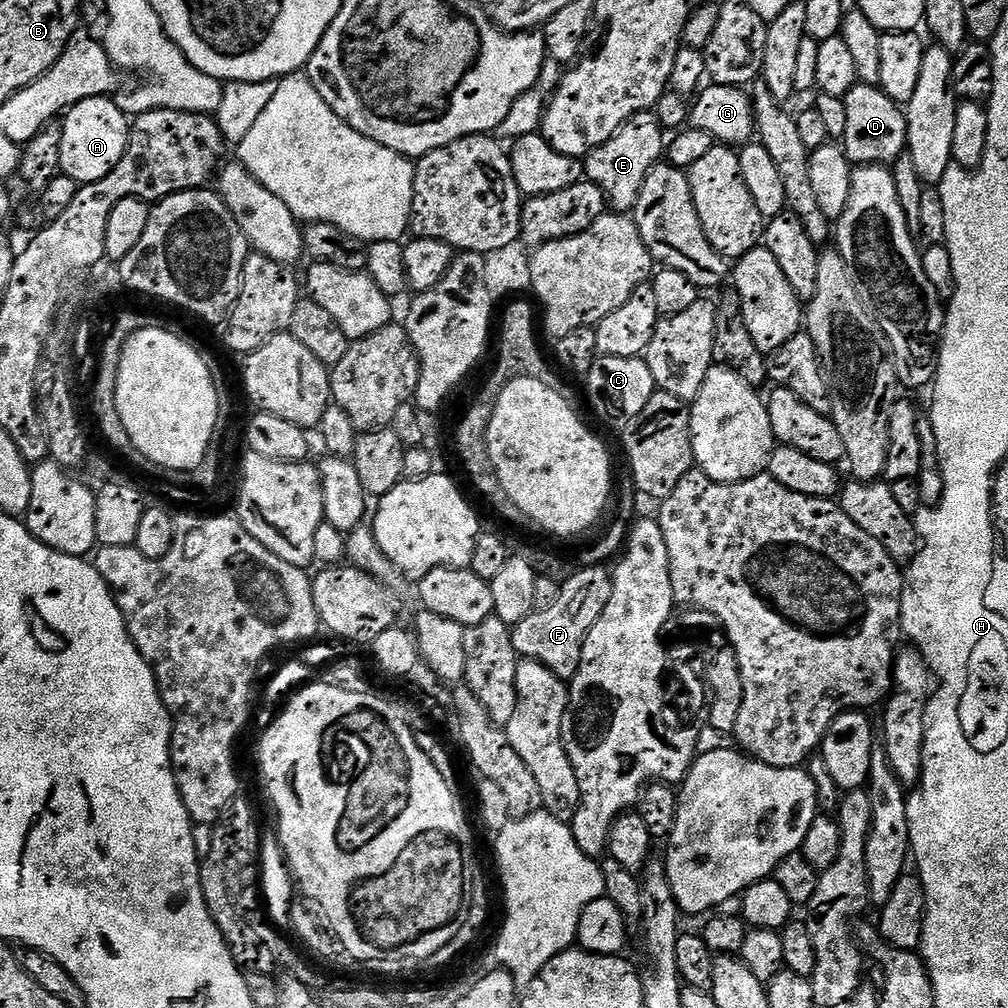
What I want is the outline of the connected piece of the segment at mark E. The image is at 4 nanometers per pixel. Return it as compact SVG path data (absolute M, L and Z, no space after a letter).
M655 111L639 112L612 135L610 142L598 146L583 157L584 176L587 183L597 184L603 190L607 203L611 207L613 204L617 213L628 214L635 209L650 170L654 170L665 156L666 129L660 125Z

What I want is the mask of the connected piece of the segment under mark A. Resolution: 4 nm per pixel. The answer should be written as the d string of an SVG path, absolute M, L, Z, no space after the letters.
M95 96L94 98L86 98L75 104L73 108L67 109L63 113L60 129L62 130L61 173L74 178L77 185L89 184L90 182L98 182L98 178L106 178L106 174L110 174L110 170L114 170L114 166L118 166L122 162L122 154L126 154L126 146L128 145L130 116L129 113L121 110L115 99L107 96Z

